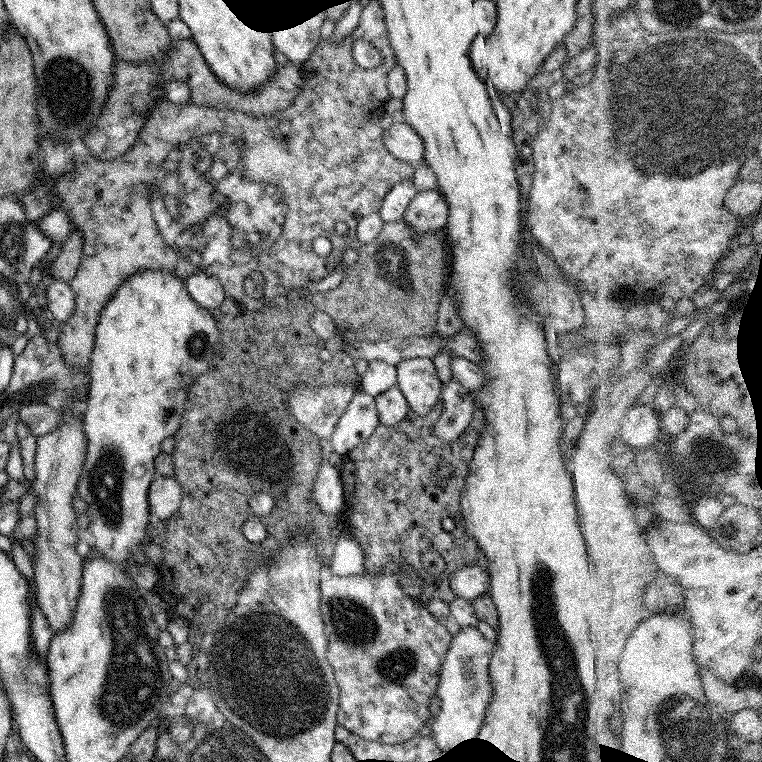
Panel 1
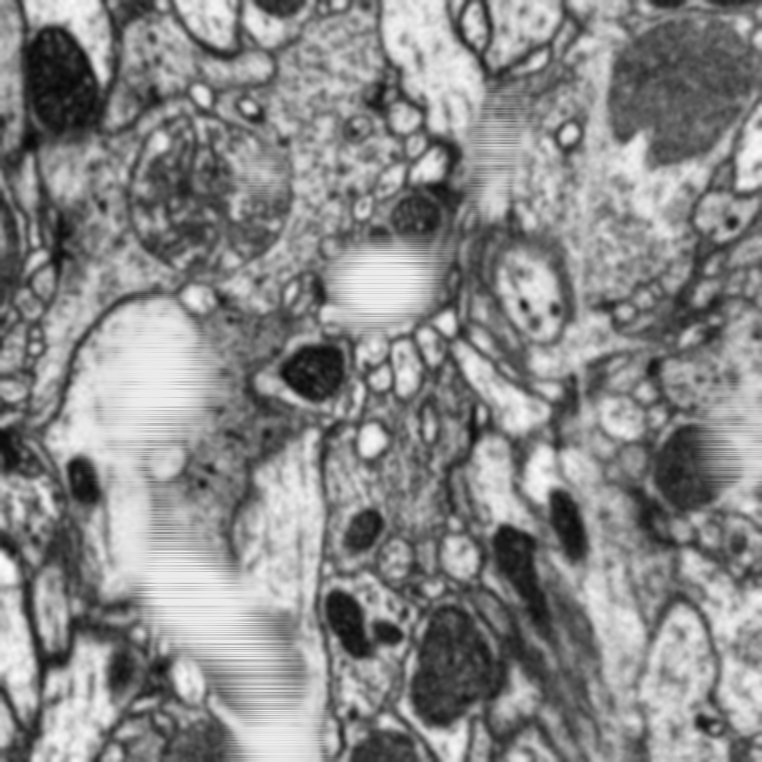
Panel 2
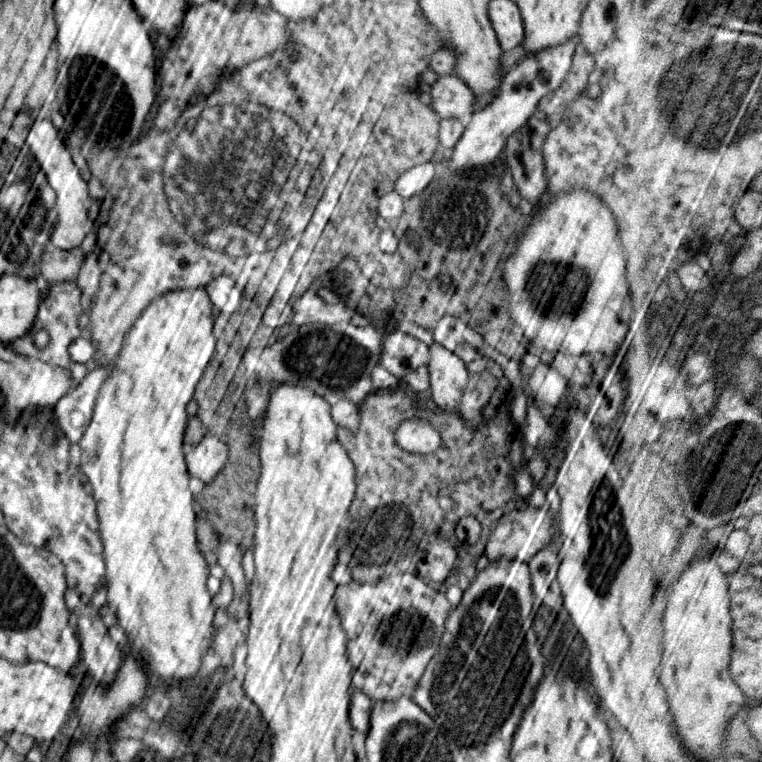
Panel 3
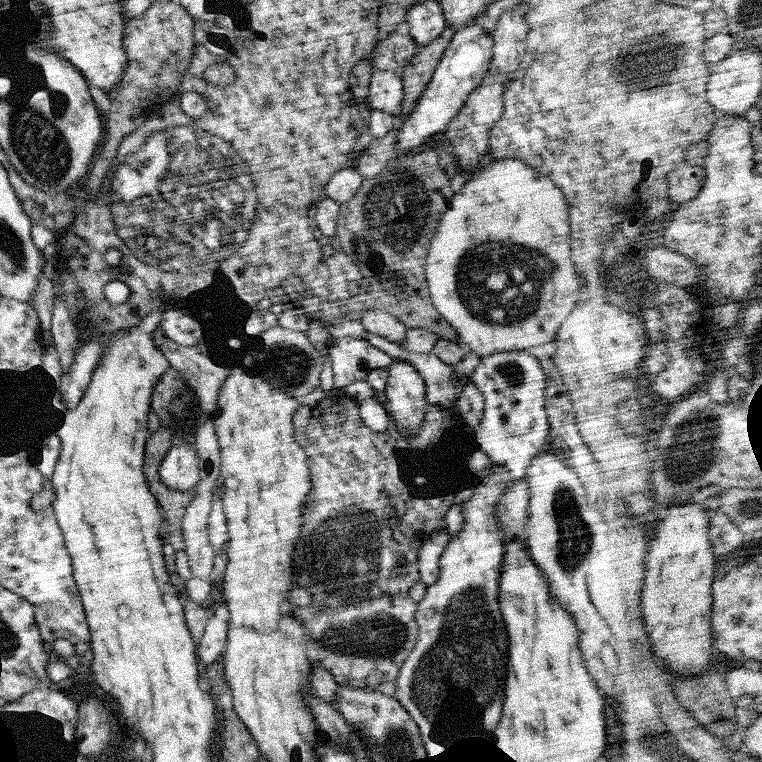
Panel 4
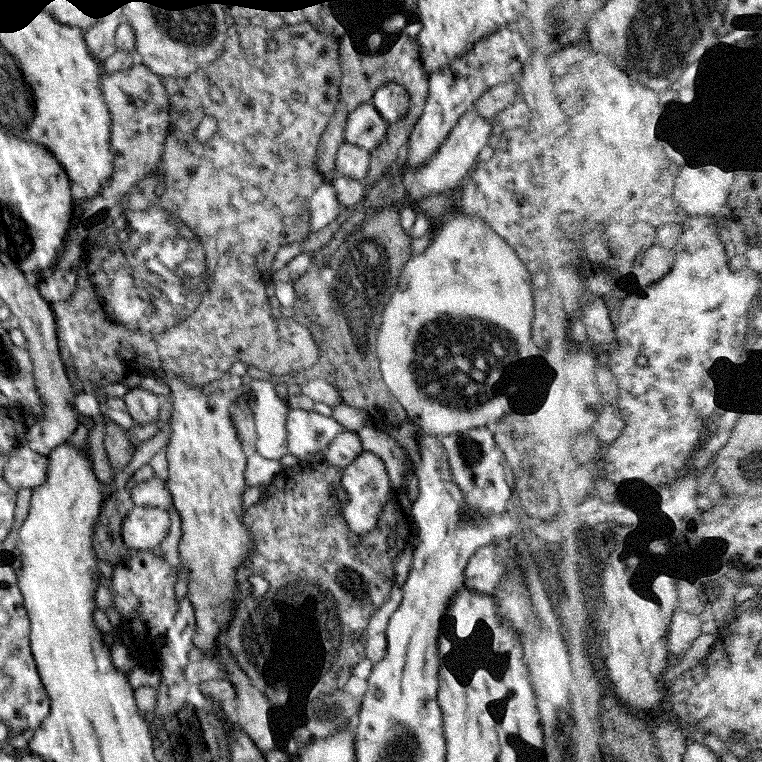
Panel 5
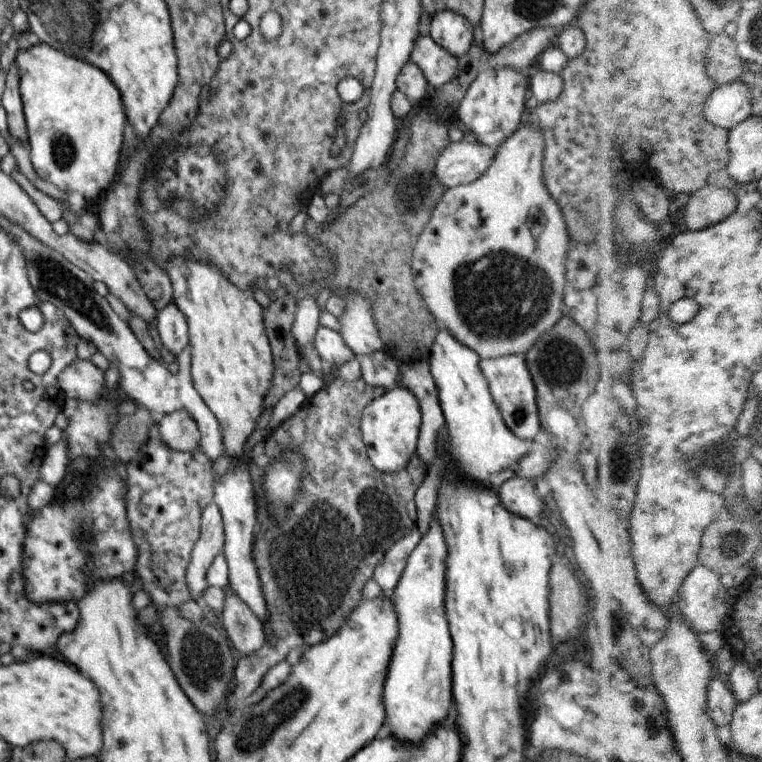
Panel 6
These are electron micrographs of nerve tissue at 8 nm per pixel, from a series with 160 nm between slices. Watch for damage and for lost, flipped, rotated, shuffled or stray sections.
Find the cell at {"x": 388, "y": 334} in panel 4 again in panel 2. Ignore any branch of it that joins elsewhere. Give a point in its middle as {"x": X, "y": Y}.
{"x": 435, "y": 351}

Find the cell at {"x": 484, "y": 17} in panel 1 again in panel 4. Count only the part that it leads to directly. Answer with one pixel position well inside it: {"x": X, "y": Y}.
{"x": 426, "y": 21}

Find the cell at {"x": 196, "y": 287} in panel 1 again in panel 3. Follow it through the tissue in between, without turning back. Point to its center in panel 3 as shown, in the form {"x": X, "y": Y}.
{"x": 227, "y": 298}

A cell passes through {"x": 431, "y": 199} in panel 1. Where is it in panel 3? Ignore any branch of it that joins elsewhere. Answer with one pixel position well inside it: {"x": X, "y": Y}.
{"x": 484, "y": 139}

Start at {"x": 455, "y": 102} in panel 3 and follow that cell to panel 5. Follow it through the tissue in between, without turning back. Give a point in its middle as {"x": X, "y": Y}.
{"x": 353, "y": 162}

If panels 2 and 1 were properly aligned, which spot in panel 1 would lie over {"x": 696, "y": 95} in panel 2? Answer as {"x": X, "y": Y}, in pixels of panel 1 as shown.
{"x": 702, "y": 105}

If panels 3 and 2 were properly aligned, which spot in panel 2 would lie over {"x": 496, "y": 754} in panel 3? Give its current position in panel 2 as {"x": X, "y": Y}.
{"x": 459, "y": 750}

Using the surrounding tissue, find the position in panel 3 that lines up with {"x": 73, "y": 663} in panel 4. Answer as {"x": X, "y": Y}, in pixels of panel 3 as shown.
{"x": 87, "y": 631}

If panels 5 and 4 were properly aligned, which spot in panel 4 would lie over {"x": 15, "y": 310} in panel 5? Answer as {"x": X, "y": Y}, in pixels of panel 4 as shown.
{"x": 46, "y": 243}

